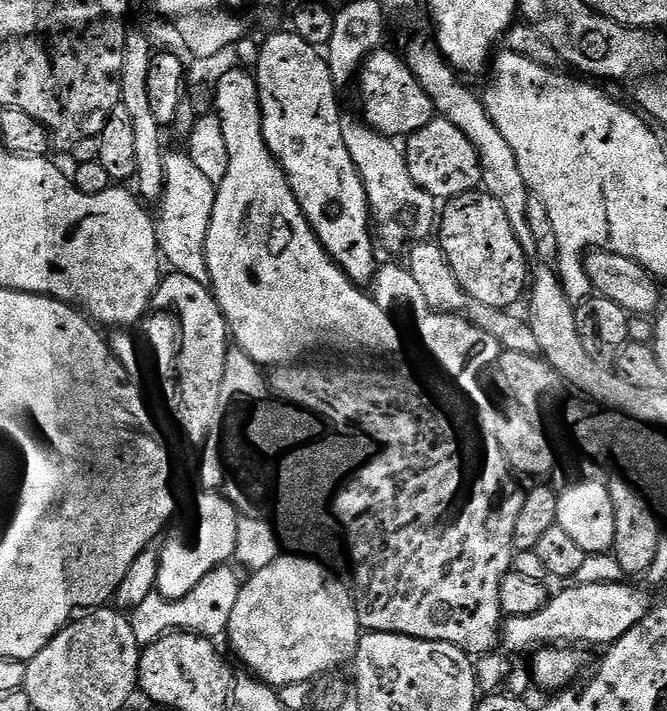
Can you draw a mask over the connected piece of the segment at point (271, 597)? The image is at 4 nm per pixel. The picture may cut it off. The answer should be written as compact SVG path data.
M303 554L284 555L288 556L280 556L277 560L269 559L251 573L253 576L248 581L245 579L241 583L226 631L226 639L232 643L237 658L245 664L241 665L256 679L271 684L277 690L291 684L303 686L307 680L315 681L331 673L331 668L336 668L339 664L347 665L353 659L362 635L355 615L349 609L347 612L340 605L339 598L328 589L328 580L324 577L325 565Z

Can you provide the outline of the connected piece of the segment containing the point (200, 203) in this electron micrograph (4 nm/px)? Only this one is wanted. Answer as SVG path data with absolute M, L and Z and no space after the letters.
M183 151L167 153L164 158L164 188L154 216L157 251L177 275L190 276L203 263L204 244L209 230L216 187Z

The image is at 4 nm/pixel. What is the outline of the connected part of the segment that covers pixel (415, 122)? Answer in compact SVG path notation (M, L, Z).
M384 51L373 52L358 73L360 108L364 111L362 120L381 136L407 138L433 120L432 103L403 59L397 53L395 56L392 52Z

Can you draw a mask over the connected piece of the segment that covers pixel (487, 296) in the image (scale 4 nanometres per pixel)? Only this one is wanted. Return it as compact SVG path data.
M477 190L447 201L438 220L438 236L439 232L438 243L446 262L471 303L473 300L484 308L508 308L519 300L521 303L530 268L524 265L521 245L504 211L488 192Z

